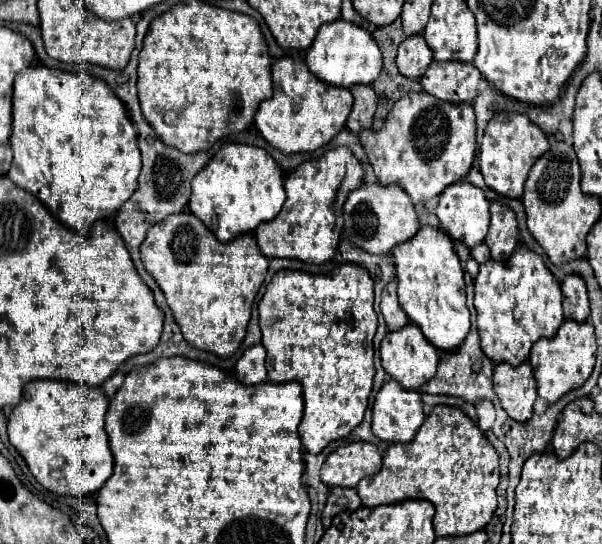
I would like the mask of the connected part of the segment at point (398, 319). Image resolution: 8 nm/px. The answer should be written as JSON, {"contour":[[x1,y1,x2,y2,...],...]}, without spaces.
{"contour":[[391,280,387,284,387,288,383,290,381,314,383,314,389,330,397,330,397,328,403,328,405,324,409,324,407,314,401,310,401,306,397,302,397,282,395,280]]}

